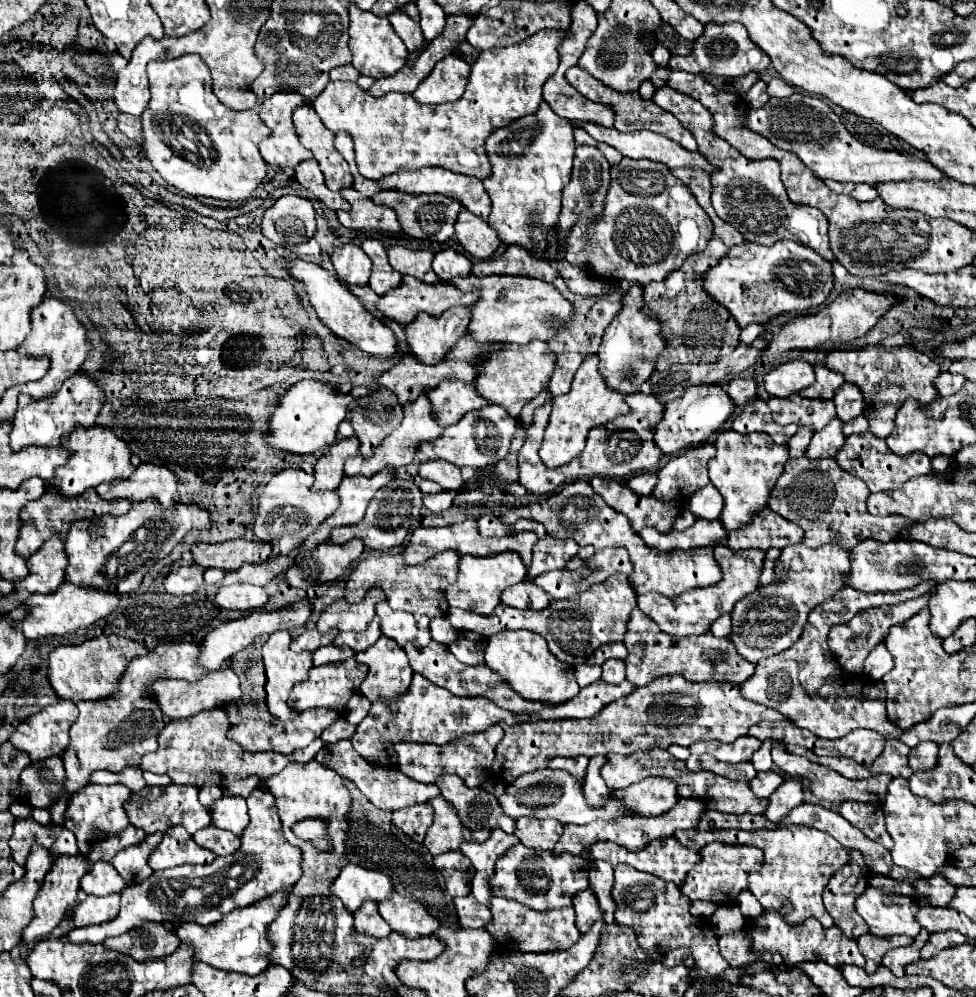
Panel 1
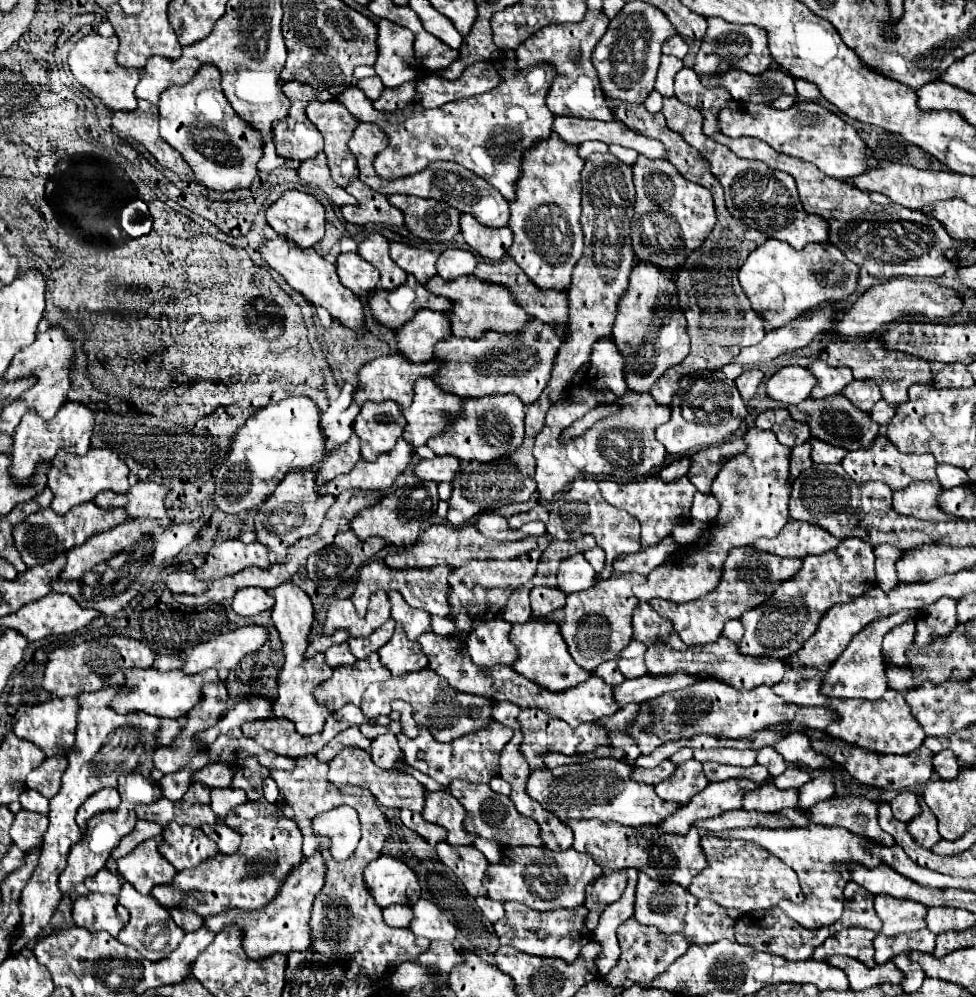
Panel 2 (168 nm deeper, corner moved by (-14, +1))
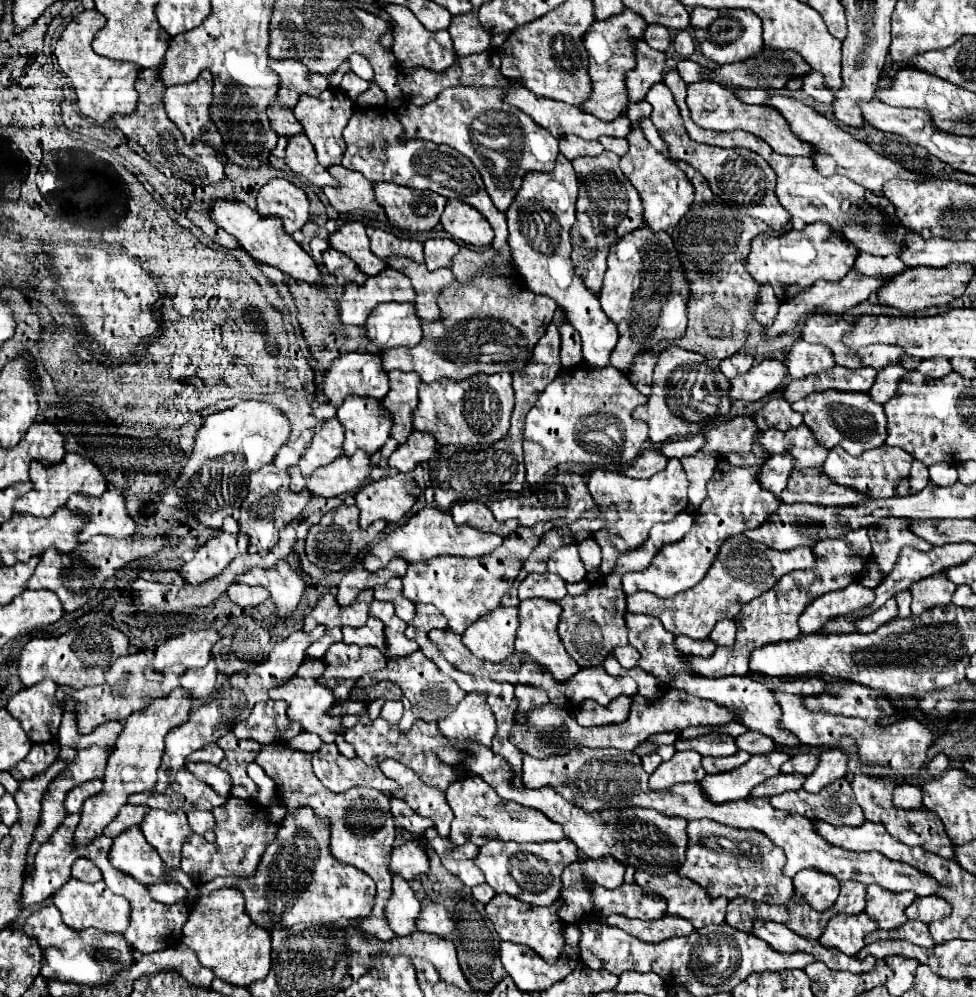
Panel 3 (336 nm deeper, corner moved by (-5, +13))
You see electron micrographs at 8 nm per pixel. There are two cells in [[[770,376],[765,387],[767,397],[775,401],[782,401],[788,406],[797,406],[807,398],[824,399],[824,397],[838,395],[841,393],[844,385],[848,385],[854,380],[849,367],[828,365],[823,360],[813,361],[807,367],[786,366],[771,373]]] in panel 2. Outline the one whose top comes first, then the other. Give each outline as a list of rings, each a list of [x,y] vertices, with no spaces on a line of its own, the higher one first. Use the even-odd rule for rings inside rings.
[[[823,360],[809,363],[806,369],[809,369],[809,372],[816,379],[816,385],[810,393],[812,399],[824,399],[824,397],[838,395],[844,385],[848,385],[854,380],[849,367],[828,365]]]
[[[786,366],[770,376],[765,387],[767,397],[788,406],[797,406],[804,399],[810,398],[816,385],[815,376],[806,367]]]

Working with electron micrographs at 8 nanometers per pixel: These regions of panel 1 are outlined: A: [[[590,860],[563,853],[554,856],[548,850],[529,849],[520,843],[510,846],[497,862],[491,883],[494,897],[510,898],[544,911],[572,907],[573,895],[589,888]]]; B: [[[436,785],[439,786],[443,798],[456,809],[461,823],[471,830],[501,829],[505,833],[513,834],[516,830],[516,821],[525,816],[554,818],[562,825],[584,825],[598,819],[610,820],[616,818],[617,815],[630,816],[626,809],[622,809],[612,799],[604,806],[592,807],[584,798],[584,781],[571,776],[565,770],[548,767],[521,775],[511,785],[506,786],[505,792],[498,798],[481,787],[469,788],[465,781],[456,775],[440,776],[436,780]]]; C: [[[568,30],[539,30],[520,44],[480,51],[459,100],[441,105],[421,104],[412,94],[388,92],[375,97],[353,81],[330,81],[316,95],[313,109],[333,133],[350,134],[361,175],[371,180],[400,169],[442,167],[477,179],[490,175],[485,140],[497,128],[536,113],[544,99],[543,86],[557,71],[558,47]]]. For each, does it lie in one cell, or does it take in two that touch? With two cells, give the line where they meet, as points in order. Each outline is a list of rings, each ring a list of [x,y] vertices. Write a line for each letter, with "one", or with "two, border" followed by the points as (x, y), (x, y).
A: one
B: two, border (498, 798), (500, 807), (515, 821)
C: one

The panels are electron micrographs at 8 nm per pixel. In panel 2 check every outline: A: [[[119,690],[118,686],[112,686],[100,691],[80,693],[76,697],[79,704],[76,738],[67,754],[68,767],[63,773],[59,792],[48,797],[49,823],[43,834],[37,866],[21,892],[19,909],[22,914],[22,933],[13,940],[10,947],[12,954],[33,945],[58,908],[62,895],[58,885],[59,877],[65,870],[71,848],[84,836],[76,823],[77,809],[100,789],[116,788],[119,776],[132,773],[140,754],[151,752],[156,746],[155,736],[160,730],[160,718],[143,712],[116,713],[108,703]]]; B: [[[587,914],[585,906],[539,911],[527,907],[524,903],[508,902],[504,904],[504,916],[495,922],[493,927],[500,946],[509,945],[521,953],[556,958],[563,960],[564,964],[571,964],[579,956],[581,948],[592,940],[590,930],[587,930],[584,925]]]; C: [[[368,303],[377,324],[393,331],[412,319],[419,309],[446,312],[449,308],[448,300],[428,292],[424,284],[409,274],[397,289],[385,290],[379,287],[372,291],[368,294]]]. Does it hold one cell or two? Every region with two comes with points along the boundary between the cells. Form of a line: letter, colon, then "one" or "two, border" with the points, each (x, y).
A: one
B: one
C: one

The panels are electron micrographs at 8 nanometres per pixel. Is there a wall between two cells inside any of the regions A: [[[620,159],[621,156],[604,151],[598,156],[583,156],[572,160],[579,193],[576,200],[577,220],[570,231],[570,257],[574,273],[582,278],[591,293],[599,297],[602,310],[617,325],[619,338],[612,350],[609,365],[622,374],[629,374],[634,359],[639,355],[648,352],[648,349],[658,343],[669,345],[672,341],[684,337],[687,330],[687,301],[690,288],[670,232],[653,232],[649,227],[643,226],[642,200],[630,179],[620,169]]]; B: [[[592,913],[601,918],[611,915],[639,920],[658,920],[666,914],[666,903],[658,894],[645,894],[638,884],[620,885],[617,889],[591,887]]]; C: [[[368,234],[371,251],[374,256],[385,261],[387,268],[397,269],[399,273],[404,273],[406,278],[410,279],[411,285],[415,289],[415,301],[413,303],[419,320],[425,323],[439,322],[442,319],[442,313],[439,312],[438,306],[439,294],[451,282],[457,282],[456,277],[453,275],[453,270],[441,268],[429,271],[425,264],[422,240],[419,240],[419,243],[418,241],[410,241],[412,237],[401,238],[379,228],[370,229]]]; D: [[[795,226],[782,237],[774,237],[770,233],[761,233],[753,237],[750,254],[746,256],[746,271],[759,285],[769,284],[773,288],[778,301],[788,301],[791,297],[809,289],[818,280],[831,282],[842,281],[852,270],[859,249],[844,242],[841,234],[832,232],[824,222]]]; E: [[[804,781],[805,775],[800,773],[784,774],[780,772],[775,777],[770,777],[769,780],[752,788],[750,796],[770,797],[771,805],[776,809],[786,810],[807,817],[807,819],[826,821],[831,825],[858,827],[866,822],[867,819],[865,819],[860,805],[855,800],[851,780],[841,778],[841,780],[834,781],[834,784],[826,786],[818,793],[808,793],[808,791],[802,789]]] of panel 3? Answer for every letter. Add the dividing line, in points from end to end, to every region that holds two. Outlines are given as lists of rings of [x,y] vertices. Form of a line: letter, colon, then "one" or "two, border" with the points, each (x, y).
A: two, border (642, 226), (640, 225), (630, 230), (609, 248), (599, 296)
B: one
C: two, border (385, 262), (394, 255), (405, 256), (417, 262), (424, 262)
D: one
E: two, border (801, 789), (784, 791), (770, 797)

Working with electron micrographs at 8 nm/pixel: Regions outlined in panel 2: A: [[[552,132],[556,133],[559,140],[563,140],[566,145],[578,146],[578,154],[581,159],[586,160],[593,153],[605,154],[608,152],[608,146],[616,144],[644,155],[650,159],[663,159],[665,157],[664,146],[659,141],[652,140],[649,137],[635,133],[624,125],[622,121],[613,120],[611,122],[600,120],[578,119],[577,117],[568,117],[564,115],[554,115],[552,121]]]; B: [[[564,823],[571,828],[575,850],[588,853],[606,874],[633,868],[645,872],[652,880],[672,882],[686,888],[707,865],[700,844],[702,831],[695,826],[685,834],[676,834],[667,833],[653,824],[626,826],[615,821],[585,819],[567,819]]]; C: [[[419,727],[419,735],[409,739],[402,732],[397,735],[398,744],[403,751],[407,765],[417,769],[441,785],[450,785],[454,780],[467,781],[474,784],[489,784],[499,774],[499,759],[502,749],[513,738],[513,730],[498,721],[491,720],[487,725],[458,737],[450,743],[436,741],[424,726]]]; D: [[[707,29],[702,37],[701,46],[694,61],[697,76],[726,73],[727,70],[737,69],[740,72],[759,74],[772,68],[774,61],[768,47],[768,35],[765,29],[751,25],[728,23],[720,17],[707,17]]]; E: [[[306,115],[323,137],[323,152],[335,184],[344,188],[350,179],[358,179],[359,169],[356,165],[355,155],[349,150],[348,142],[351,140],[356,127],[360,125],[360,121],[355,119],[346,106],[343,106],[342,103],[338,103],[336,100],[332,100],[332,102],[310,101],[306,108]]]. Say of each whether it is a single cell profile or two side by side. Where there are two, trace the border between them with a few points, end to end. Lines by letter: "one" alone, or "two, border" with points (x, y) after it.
A: two, border (577, 145), (587, 140), (599, 140), (608, 145)
B: one
C: one
D: one
E: one

